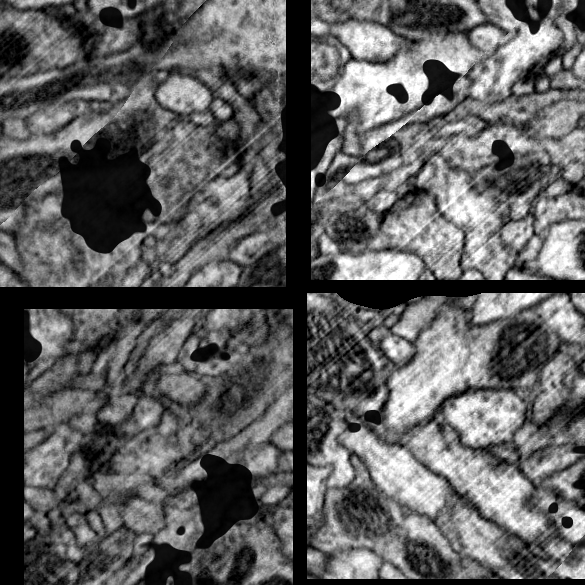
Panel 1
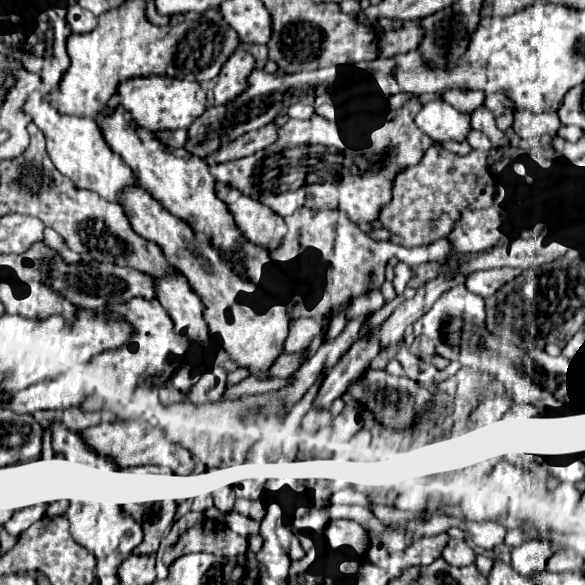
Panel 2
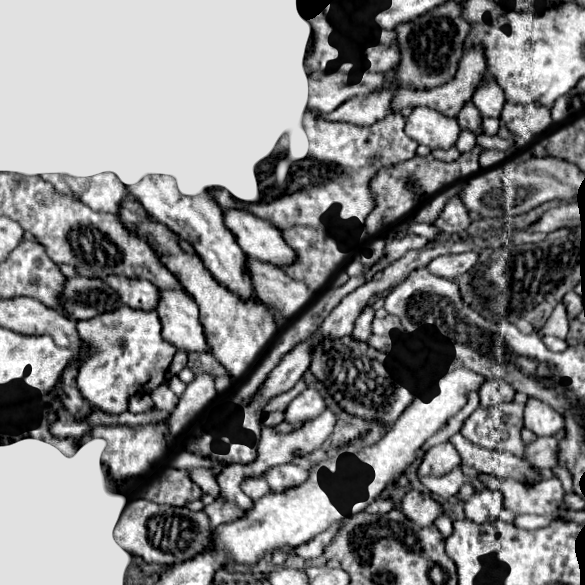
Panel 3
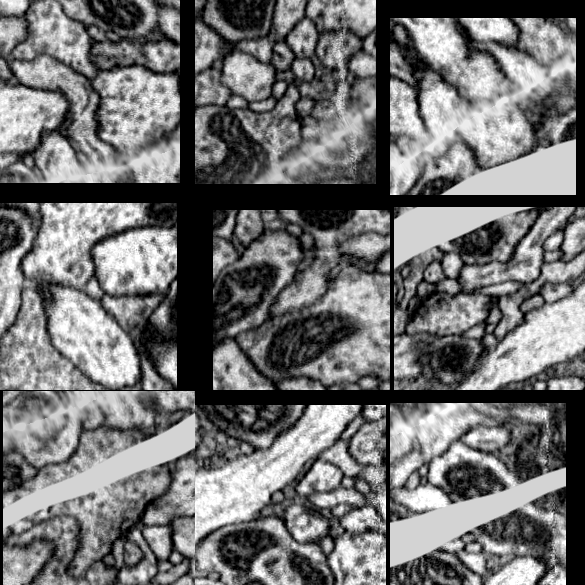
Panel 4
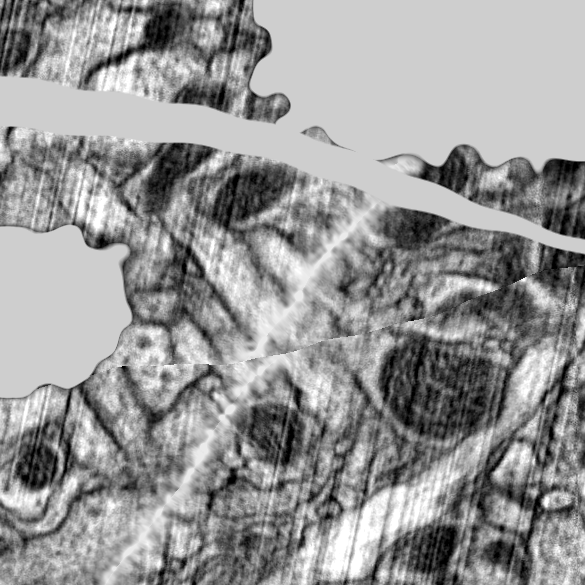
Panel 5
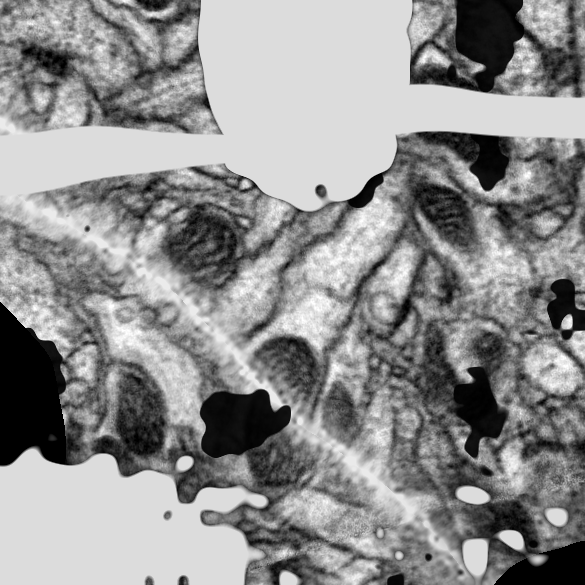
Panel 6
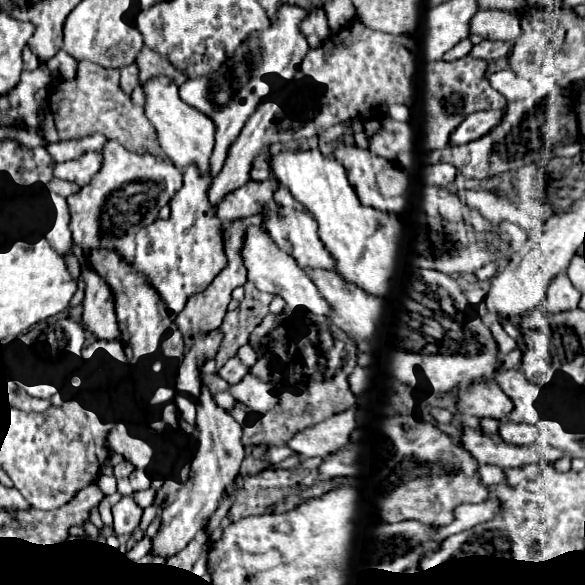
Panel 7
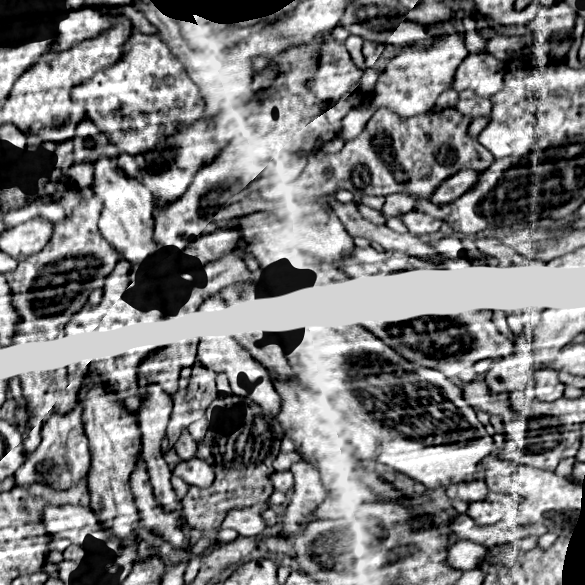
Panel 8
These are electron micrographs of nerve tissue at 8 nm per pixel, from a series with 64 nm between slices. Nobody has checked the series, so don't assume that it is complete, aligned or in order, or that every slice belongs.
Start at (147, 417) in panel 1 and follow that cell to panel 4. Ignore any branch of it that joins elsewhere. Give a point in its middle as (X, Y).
(583, 233)

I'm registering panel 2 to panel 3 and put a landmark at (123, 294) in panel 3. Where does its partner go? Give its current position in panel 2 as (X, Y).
(134, 286)

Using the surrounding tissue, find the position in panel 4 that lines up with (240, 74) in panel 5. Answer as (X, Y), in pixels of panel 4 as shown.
(276, 260)

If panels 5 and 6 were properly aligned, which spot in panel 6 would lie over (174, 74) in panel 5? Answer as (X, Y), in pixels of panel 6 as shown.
(519, 84)

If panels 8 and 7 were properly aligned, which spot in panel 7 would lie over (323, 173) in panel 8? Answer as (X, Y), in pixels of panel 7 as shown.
(386, 134)

